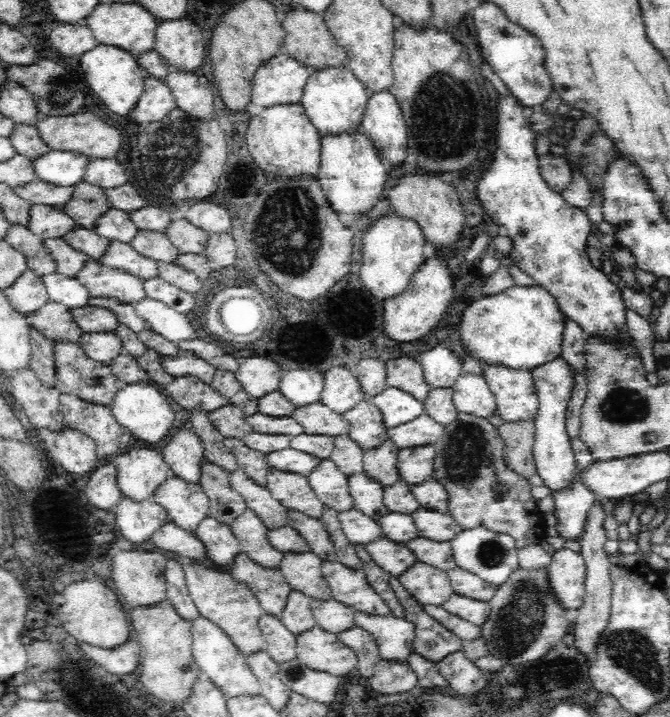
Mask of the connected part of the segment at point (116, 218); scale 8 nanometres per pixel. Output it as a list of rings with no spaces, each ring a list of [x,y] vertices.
[[[110,207],[96,219],[93,231],[110,241],[129,243],[139,230],[128,212]]]

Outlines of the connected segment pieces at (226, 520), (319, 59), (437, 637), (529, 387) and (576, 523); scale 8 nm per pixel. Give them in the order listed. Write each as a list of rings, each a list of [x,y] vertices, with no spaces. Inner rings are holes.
[[[205,460],[198,481],[210,501],[207,516],[216,517],[224,524],[232,524],[247,509],[247,503],[230,484],[230,472]]]
[[[297,7],[286,13],[281,24],[285,32],[282,48],[286,48],[288,56],[294,57],[304,65],[310,65],[315,70],[323,68],[324,65],[346,65],[347,52],[335,41],[322,13]]]
[[[390,576],[389,581],[398,602],[403,606],[403,616],[415,624],[413,653],[420,653],[437,662],[462,649],[463,639],[430,616],[423,605],[402,586],[398,577]]]
[[[482,364],[484,377],[495,395],[497,410],[504,422],[535,420],[539,410],[531,372],[509,366]]]
[[[577,469],[573,479],[569,482],[566,488],[552,492],[554,499],[554,512],[557,523],[555,529],[557,536],[568,540],[579,540],[582,534],[583,522],[588,520],[589,511],[594,507],[597,502],[597,496],[590,492],[582,479],[584,474],[583,469]]]

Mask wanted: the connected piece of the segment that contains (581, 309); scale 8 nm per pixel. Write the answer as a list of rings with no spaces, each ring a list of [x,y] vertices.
[[[508,94],[498,102],[498,148],[494,154],[492,166],[484,172],[476,185],[475,198],[482,202],[482,210],[486,211],[487,218],[496,224],[506,226],[510,232],[508,236],[514,240],[512,258],[520,264],[520,270],[534,278],[535,284],[540,285],[554,298],[565,314],[578,323],[588,335],[598,333],[612,339],[624,339],[632,344],[632,334],[628,333],[626,325],[626,305],[617,285],[616,278],[603,270],[596,268],[587,255],[588,236],[592,232],[592,222],[585,209],[575,208],[566,202],[561,193],[551,189],[542,178],[539,156],[534,148],[536,131],[532,129],[532,119],[524,118],[524,104],[516,96]]]

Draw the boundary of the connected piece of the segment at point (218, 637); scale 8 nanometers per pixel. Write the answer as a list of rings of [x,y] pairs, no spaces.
[[[198,616],[191,621],[193,634],[193,659],[199,670],[214,684],[226,698],[261,694],[261,688],[256,676],[250,670],[245,656],[238,650],[230,637],[213,621],[204,616]]]

